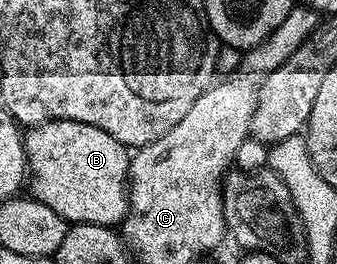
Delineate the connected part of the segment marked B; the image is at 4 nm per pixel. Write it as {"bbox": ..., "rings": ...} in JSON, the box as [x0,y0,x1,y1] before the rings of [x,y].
{"bbox":[25,120,131,226],"rings":[[[53,120],[25,133],[26,166],[29,172],[28,192],[35,200],[56,210],[70,224],[95,224],[96,226],[121,225],[128,207],[128,177],[131,153],[112,134],[104,134],[96,126],[71,120]]]}

